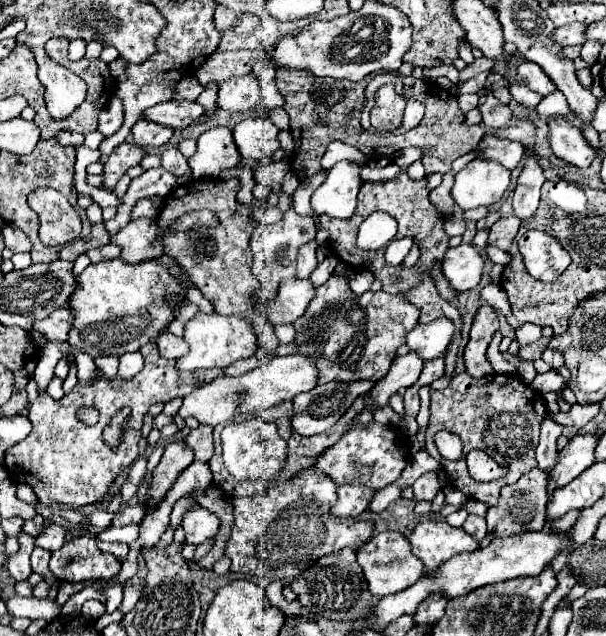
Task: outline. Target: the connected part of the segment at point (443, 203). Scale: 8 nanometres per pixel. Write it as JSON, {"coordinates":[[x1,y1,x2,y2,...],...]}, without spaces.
{"coordinates":[[448,172,448,174,444,174,442,184,430,192,432,204,436,204,446,218,452,216,452,212,454,212,454,200,452,200,452,196,450,196,452,184,454,184,454,172]]}

